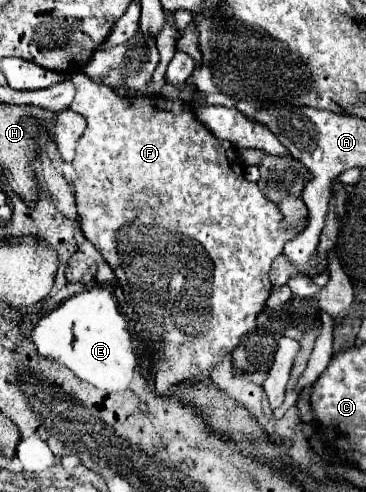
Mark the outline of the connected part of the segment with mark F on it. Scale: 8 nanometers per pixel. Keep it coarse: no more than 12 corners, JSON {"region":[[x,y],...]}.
{"region":[[84,72],[72,184],[156,394],[254,330],[278,206]]}

